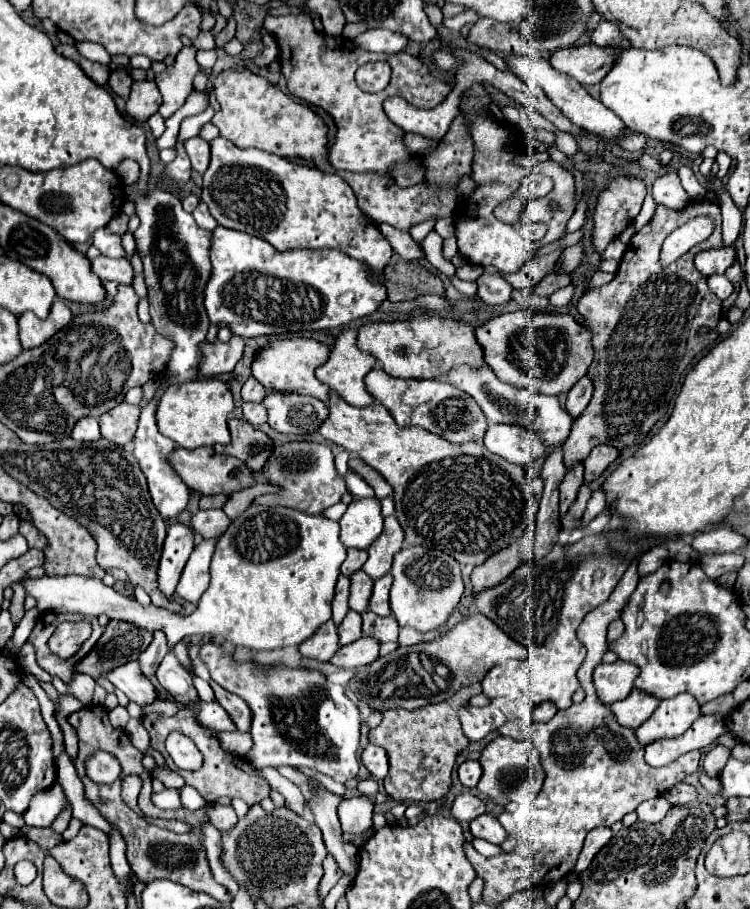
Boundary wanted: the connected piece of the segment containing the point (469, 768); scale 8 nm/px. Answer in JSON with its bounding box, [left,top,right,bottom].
[459,762,481,786]

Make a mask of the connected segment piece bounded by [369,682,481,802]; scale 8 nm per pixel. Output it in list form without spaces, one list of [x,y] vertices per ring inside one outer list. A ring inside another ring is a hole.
[[[481,684],[461,688],[449,700],[441,704],[431,704],[419,710],[391,710],[383,714],[383,720],[377,728],[369,732],[369,742],[387,750],[389,756],[389,774],[385,778],[385,792],[399,802],[429,802],[439,800],[451,786],[451,770],[455,758],[461,750],[467,748],[469,740],[461,732],[457,708],[469,702],[471,696],[481,692]]]

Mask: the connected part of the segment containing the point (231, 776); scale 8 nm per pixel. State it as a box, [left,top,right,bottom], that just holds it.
[141,708,269,806]

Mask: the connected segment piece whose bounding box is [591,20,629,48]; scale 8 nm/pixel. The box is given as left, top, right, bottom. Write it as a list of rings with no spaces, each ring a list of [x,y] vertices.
[[[605,20],[593,30],[591,42],[597,46],[615,46],[615,44],[621,44],[625,48],[629,46],[627,40],[623,40],[623,36],[619,36],[619,28],[615,28],[615,24],[607,24]]]

